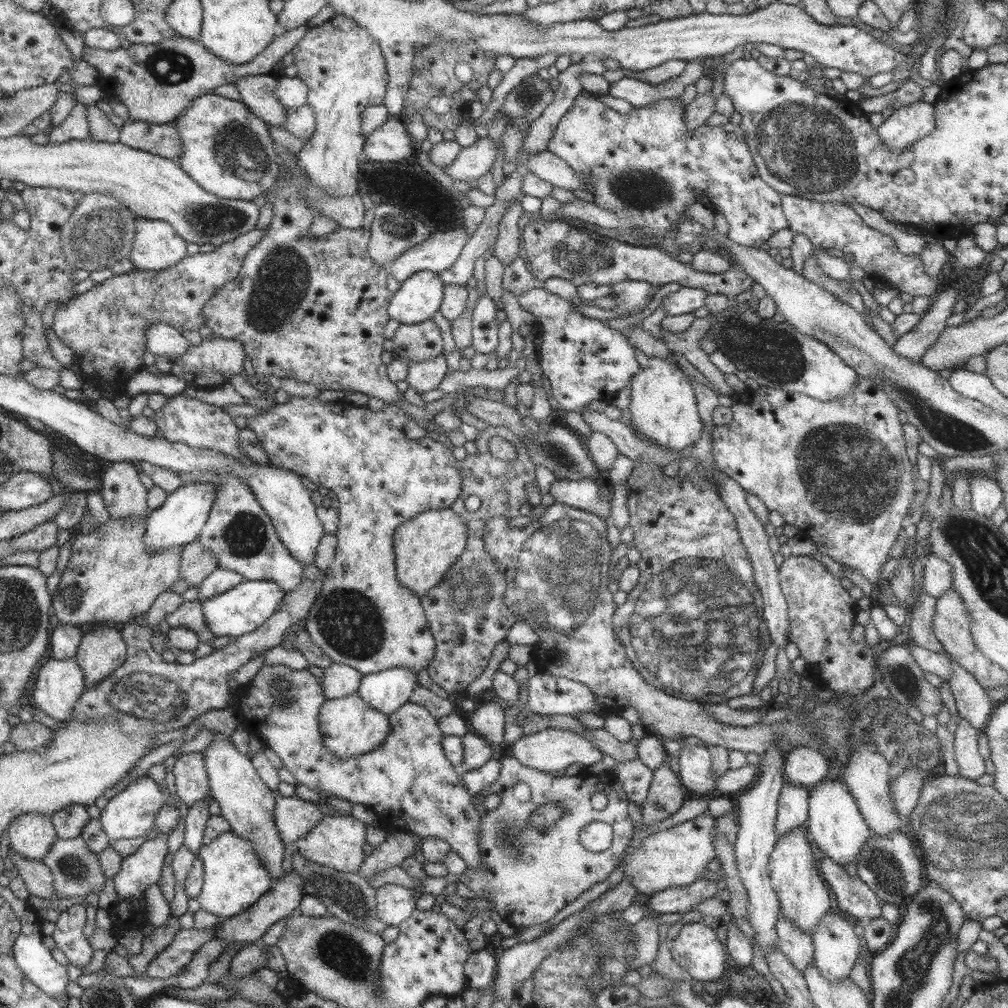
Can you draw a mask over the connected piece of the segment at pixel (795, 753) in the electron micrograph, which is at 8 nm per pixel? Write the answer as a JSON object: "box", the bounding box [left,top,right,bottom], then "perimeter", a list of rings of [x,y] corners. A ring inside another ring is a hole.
{"box":[784,747,829,786],"perimeter":[[[795,747],[787,753],[784,782],[814,786],[826,778],[829,763],[816,747]]]}

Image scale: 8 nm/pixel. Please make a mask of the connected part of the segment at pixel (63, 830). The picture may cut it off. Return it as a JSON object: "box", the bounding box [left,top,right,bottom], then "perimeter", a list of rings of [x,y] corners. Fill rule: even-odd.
{"box":[51,804,90,840],"perimeter":[[[71,804],[51,814],[59,838],[69,840],[82,836],[83,829],[90,823],[87,805]]]}

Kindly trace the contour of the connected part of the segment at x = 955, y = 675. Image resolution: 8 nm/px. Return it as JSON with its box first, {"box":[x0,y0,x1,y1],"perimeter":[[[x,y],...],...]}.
{"box":[945,655,995,732],"perimeter":[[[948,655],[945,656],[951,665],[951,676],[946,683],[955,700],[958,716],[966,718],[973,730],[983,732],[995,703],[987,697],[986,690],[973,680],[969,672],[961,669]]]}

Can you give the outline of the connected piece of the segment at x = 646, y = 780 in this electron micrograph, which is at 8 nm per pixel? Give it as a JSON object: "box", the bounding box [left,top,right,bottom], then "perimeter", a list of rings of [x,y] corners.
{"box":[613,757,652,808],"perimeter":[[[635,757],[630,761],[615,762],[613,773],[618,777],[619,784],[622,785],[628,800],[640,808],[640,804],[647,796],[652,771]]]}

